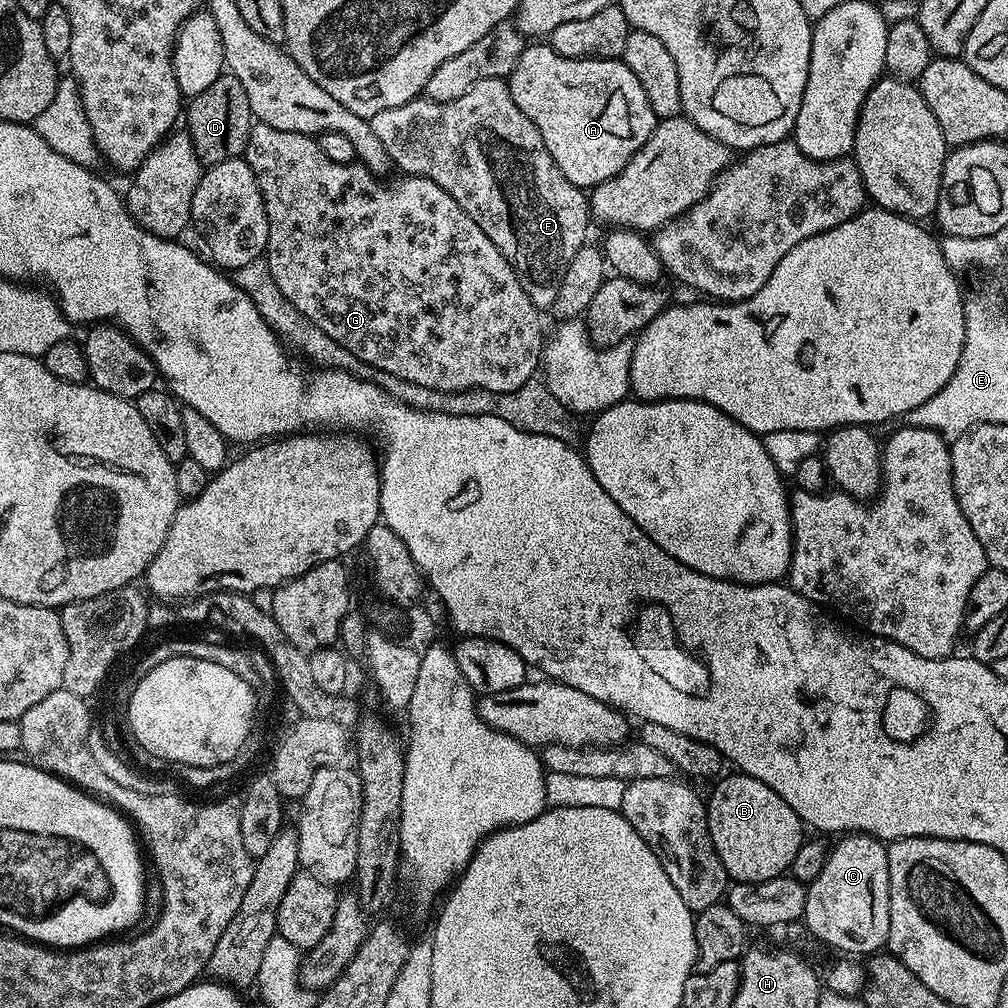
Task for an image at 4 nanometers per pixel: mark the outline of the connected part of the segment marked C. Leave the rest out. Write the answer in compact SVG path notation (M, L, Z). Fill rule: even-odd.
M844 834L839 837L840 840L835 845L831 845L826 862L822 866L822 870L818 874L818 878L814 878L807 885L808 897L806 898L806 906L804 907L804 914L802 917L802 924L805 924L818 939L824 944L829 944L832 948L837 948L837 953L840 954L860 954L856 952L868 952L867 954L876 954L887 945L888 931L890 930L890 870L888 869L888 850L881 841L877 840L875 836L867 834Z

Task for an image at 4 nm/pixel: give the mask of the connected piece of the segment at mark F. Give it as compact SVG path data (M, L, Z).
M486 78L482 82L474 82L474 86L470 86L470 90L462 94L462 98L454 98L454 102L434 102L427 98L417 98L402 106L394 106L390 110L374 114L370 118L370 123L375 137L386 148L391 163L396 168L400 167L401 173L430 178L430 182L438 182L438 186L442 186L442 190L446 190L446 194L450 194L450 198L454 198L454 202L458 202L458 206L462 206L462 210L466 210L466 214L470 214L470 218L474 218L474 222L482 226L482 234L486 234L486 238L490 238L490 242L498 246L508 265L516 271L516 276L526 290L530 302L534 302L534 306L541 310L551 309L554 298L558 298L562 274L566 274L566 266L570 266L570 258L574 258L574 254L578 254L578 250L585 247L587 240L584 239L588 236L588 224L590 225L590 200L585 189L570 182L566 174L558 170L554 158L550 158L550 150L546 150L546 142L542 142L542 134L538 134L538 126L534 126L534 122L530 122L530 118L526 118L526 114L518 110L518 102L514 102L510 94L507 79Z

